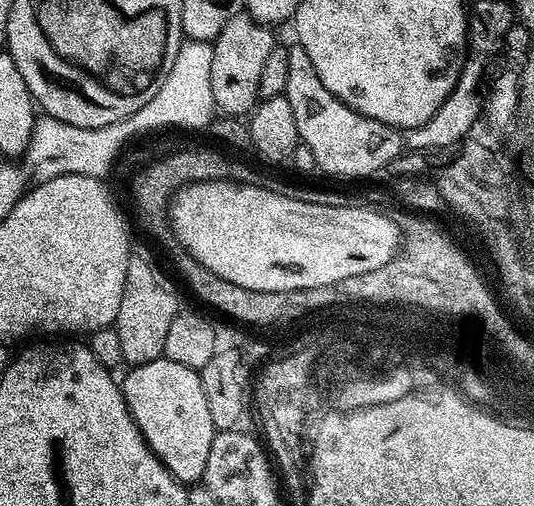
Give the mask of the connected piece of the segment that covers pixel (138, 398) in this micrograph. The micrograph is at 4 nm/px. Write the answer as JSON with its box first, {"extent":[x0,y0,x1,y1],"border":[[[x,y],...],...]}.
{"extent":[121,358,215,486],"border":[[[164,358],[146,364],[132,365],[128,371],[121,384],[121,393],[125,395],[129,412],[135,418],[147,446],[159,458],[159,462],[167,466],[169,473],[182,484],[186,486],[196,484],[207,466],[207,454],[211,454],[211,442],[215,435],[200,371]]]}

